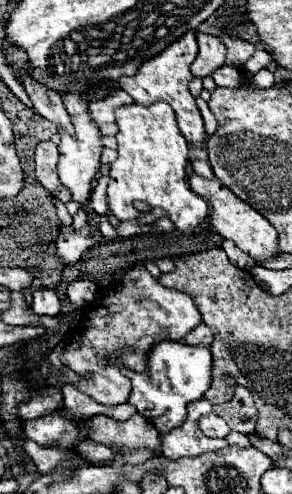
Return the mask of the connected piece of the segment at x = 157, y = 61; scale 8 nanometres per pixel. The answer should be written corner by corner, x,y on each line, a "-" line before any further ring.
185,33
179,41
171,43
163,53
159,53
159,57
153,57
151,61
145,61
141,67
139,67
139,73
135,77
123,77
119,79
119,85
123,91
127,91
133,101
137,105
143,105
143,107
149,107
157,101
165,101
173,107
175,111
175,117
177,117
177,125
185,137
185,141
189,145
203,145
205,139
207,139
207,133
205,133
205,123
203,123
203,117
195,105
195,97
191,95
189,91
189,81
193,79
191,77
191,71
189,71
189,65
193,63
193,59
197,57
197,41
195,41
195,33

